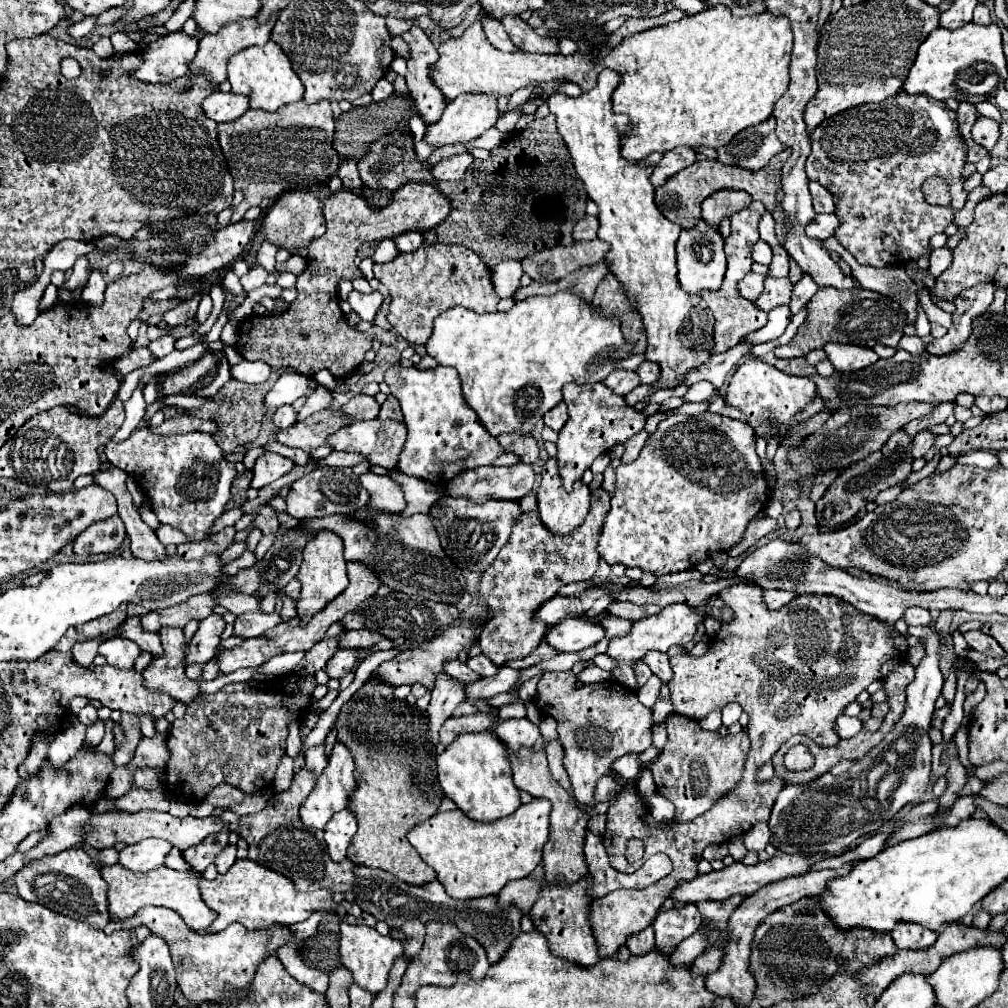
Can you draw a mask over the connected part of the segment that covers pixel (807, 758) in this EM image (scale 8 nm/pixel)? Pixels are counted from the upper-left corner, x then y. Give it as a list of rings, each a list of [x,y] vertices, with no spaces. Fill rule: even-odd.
[[[795,745],[785,755],[785,767],[789,771],[803,771],[813,767],[813,755],[805,745]]]

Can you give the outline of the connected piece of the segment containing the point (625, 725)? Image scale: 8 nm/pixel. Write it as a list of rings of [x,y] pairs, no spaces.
[[[565,671],[565,673],[543,673],[537,685],[537,697],[535,697],[535,705],[545,713],[551,715],[557,723],[559,723],[559,741],[565,747],[565,769],[569,773],[571,779],[571,787],[573,793],[577,795],[579,803],[583,805],[591,805],[595,799],[595,783],[607,775],[611,771],[611,765],[615,759],[619,759],[625,753],[631,751],[645,751],[647,747],[651,747],[651,729],[653,729],[653,709],[645,707],[639,699],[637,693],[619,685],[617,681],[607,681],[599,687],[599,683],[593,685],[585,685],[581,689],[573,689],[573,671]]]

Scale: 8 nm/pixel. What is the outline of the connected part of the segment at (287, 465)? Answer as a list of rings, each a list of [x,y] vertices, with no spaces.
[[[263,453],[255,467],[253,467],[253,481],[251,487],[261,489],[269,483],[273,483],[275,479],[283,477],[285,473],[289,473],[293,469],[293,461],[287,457],[281,457],[277,453]]]

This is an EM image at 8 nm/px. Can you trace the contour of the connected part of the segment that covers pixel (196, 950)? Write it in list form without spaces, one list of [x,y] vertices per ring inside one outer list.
[[[145,907],[139,915],[121,921],[109,921],[103,929],[111,935],[117,929],[133,929],[137,925],[147,925],[149,931],[161,935],[169,947],[173,965],[177,971],[177,983],[183,995],[193,1003],[239,1003],[239,999],[249,995],[251,979],[255,979],[255,971],[263,963],[263,959],[277,957],[277,951],[287,943],[295,943],[297,937],[289,927],[271,927],[271,931],[247,931],[241,923],[229,925],[221,933],[195,933],[179,915],[165,907]]]

